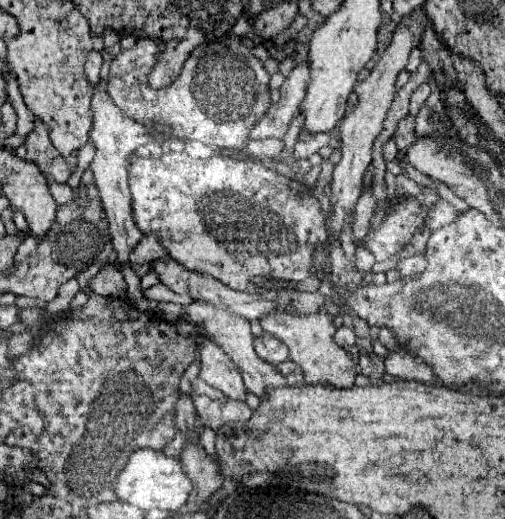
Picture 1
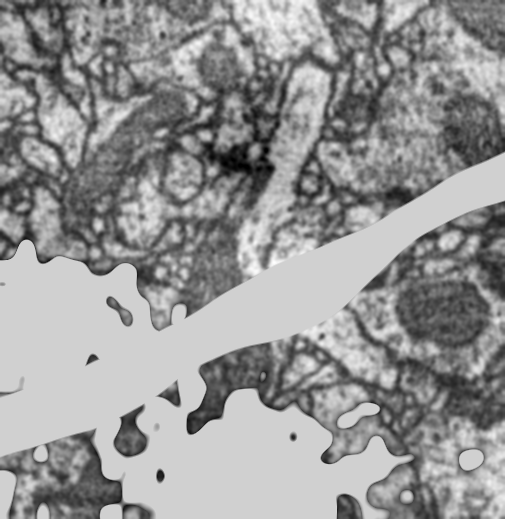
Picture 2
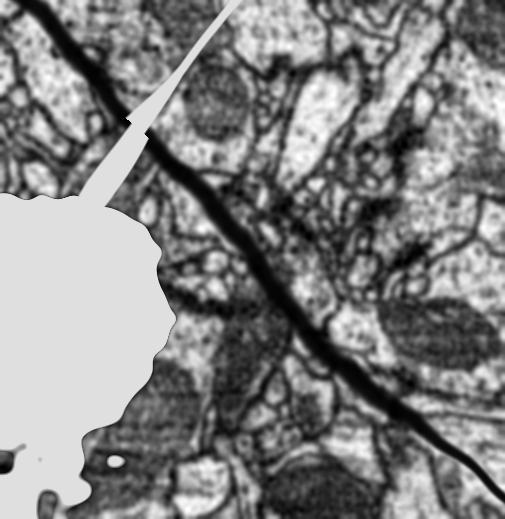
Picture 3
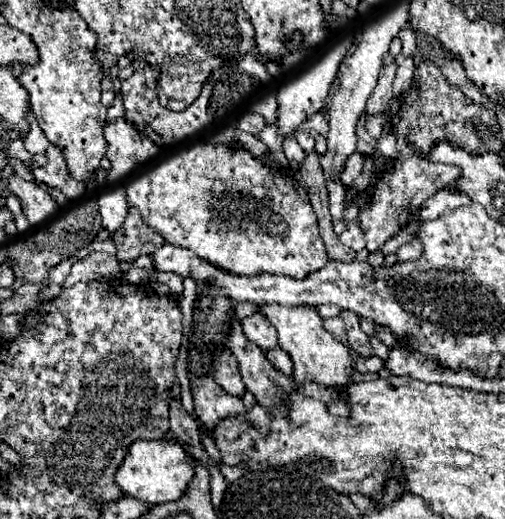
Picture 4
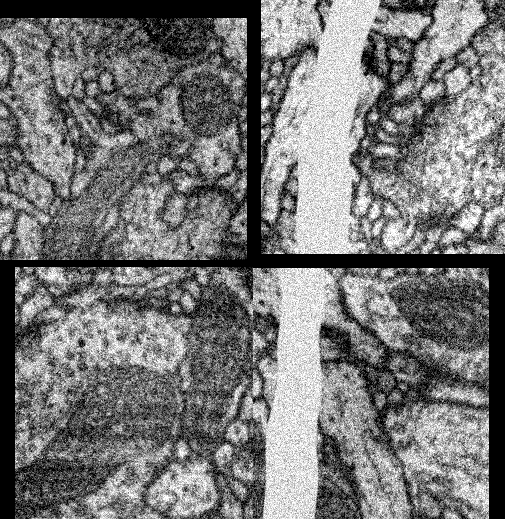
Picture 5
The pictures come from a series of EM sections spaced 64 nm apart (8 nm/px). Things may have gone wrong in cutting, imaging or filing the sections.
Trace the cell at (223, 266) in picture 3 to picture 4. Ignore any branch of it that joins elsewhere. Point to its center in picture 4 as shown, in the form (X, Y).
(462, 304)

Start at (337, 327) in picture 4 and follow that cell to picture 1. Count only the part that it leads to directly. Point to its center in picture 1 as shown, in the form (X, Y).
(345, 337)

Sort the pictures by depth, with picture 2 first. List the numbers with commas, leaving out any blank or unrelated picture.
2, 5, 3, 4, 1

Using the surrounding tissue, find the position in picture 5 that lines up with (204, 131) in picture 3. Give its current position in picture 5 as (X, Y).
(195, 132)

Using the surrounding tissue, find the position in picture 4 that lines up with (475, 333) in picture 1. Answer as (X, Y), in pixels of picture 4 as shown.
(471, 328)

